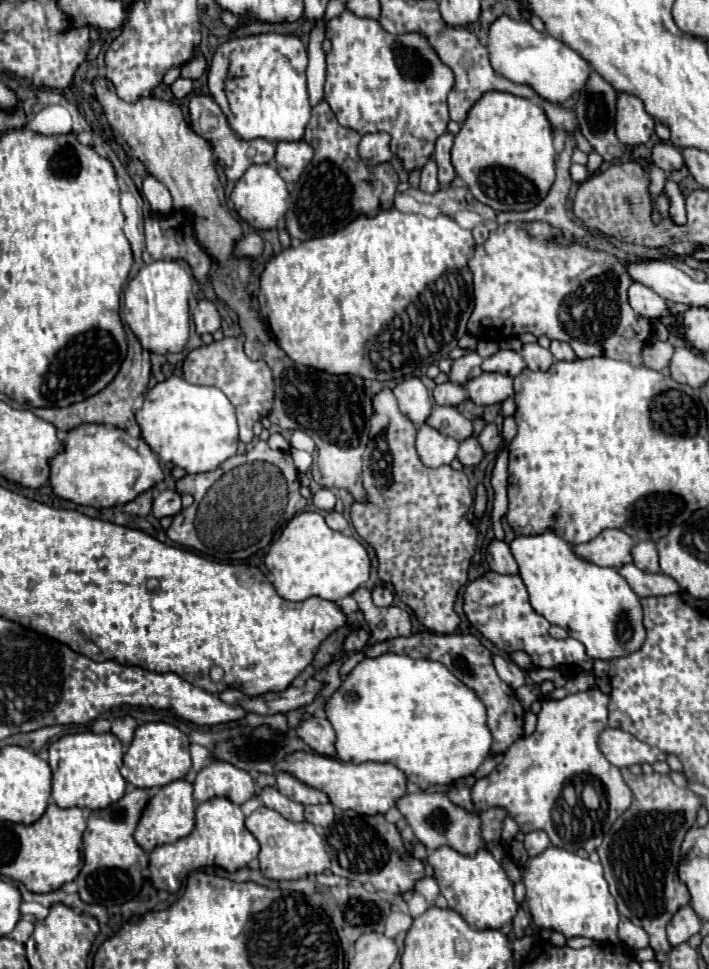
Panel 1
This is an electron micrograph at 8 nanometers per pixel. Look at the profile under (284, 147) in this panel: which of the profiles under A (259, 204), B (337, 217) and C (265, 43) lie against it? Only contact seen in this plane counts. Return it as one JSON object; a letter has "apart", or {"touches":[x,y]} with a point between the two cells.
{"A":{"touches":[279,174]},"B":{"touches":[309,161]},"C":{"touches":[289,140]}}

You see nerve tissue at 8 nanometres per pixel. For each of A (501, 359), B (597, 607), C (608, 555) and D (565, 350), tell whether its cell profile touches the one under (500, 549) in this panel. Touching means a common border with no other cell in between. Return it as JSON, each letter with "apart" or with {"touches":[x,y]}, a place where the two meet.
{"A":"apart","B":{"touches":[514,558]},"C":"apart","D":"apart"}

